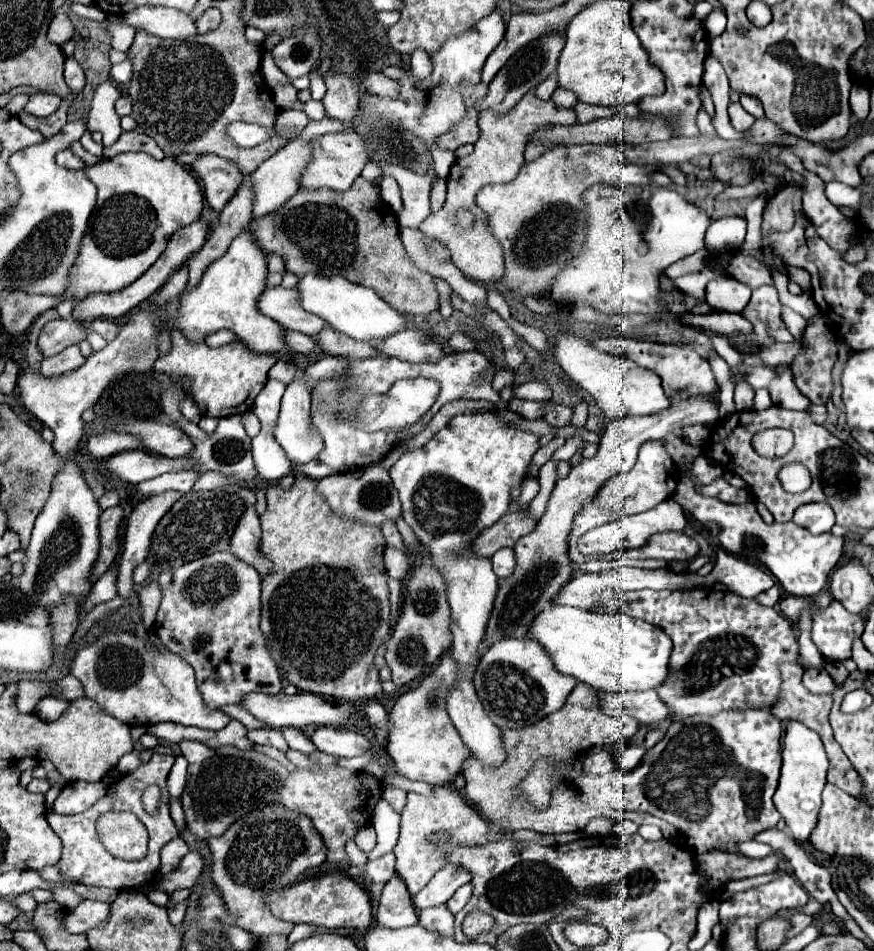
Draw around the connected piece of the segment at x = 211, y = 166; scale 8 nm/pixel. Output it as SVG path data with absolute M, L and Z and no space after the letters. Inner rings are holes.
M204 155L192 163L192 169L204 185L206 201L218 213L230 201L232 193L236 193L236 189L244 183L244 173L236 169L236 163L216 155Z

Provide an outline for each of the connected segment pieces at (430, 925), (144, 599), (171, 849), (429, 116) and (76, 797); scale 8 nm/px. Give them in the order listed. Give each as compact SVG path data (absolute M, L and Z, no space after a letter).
M446 905L422 909L418 913L418 917L420 917L422 927L426 927L430 931L438 931L442 935L454 935L454 915L448 911Z
M148 581L142 586L142 591L138 592L140 597L140 607L142 607L142 623L146 629L152 627L156 611L158 611L158 603L160 603L160 589L156 581Z
M182 837L172 839L164 849L162 849L162 865L160 865L160 873L168 873L172 869L176 869L176 865L180 865L182 857L188 853L188 845Z
M492 11L490 15L486 15L484 19L480 19L478 25L474 25L470 31L452 37L444 43L444 47L440 51L436 51L430 59L434 63L434 71L428 79L418 81L412 75L408 75L406 79L400 81L400 97L398 99L382 99L382 97L374 97L374 95L366 95L362 99L360 105L360 117L356 119L356 127L362 121L390 121L394 125L402 125L404 129L412 131L414 135L418 135L432 151L434 157L434 171L438 177L448 177L450 167L454 163L454 153L452 151L442 151L436 145L436 137L450 131L466 113L464 113L464 101L460 95L460 83L462 81L470 81L476 83L480 81L480 73L482 73L482 65L486 61L486 57L496 49L496 45L502 41L506 31L506 25L500 17L500 13Z
M72 781L56 797L52 809L56 813L62 813L62 815L82 813L104 795L106 795L106 785L102 781L92 781L92 783L88 783L88 781Z

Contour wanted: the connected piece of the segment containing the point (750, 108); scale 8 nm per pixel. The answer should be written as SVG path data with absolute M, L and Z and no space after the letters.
M741 94L739 102L755 119L760 119L765 116L763 107L758 99Z

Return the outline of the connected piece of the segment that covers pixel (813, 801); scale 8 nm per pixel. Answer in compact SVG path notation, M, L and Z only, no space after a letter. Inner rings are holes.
M788 721L782 745L782 773L778 789L774 793L774 805L786 819L788 831L796 841L808 841L810 831L816 825L816 817L820 811L820 793L826 785L826 771L828 757L818 733L808 729L800 721Z

